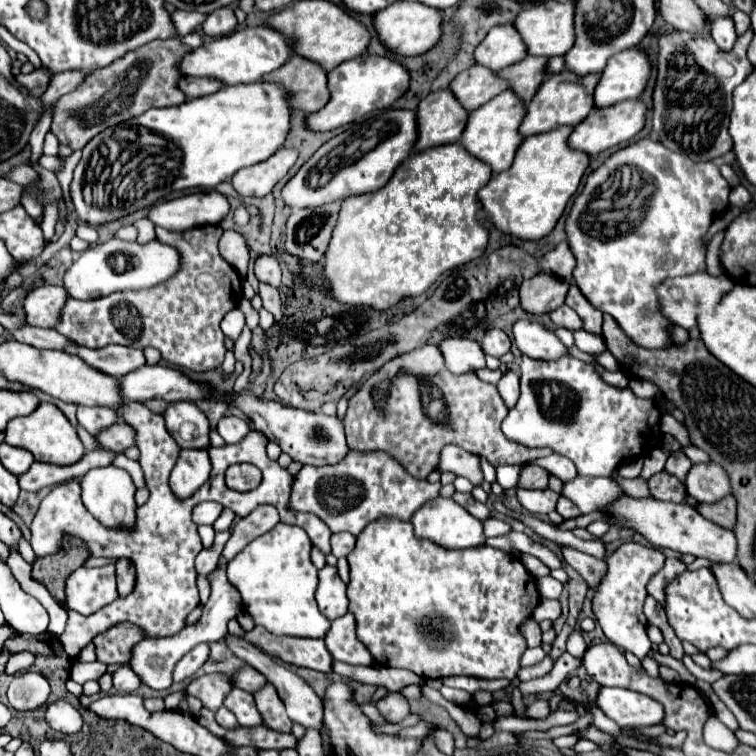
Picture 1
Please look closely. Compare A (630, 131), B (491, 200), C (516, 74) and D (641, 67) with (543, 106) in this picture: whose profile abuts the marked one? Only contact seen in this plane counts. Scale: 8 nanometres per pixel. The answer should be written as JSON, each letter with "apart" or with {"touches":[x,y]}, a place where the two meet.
{"A":{"touches":[585,116]},"B":{"touches":[549,130]},"C":{"touches":[538,89]},"D":{"touches":[594,91]}}

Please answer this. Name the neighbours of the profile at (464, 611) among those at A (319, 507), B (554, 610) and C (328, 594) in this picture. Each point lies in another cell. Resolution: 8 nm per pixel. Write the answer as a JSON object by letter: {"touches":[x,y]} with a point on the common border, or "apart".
{"A":{"touches":[379,520]},"B":{"touches":[535,606]},"C":{"touches":[347,598]}}

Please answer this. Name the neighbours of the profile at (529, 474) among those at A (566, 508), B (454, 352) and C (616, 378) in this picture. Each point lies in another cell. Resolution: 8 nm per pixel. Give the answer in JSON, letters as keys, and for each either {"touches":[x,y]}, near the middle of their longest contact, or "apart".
{"A":"apart","B":"apart","C":"apart"}

